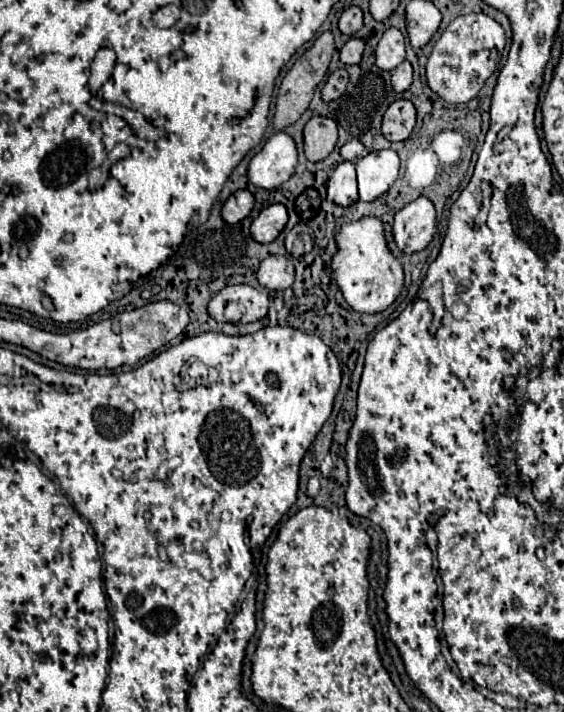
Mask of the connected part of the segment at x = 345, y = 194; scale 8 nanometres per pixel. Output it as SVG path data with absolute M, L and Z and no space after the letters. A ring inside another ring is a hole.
M343 161L333 175L329 177L327 183L327 199L341 205L349 207L353 205L359 195L357 195L357 177L355 177L355 165L351 161Z

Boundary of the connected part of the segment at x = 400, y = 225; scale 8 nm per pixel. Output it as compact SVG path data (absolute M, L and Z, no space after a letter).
M419 197L405 205L393 223L395 243L403 253L415 253L425 249L435 233L435 207L427 197Z

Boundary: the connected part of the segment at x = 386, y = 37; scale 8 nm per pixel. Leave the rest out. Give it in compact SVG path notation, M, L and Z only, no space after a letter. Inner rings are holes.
M387 29L375 49L377 67L383 71L393 71L405 61L405 39L399 29Z

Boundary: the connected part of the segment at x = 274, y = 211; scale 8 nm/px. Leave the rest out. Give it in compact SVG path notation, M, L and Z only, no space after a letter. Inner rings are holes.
M269 205L265 207L251 223L251 235L257 243L271 243L287 225L287 209L285 205Z

